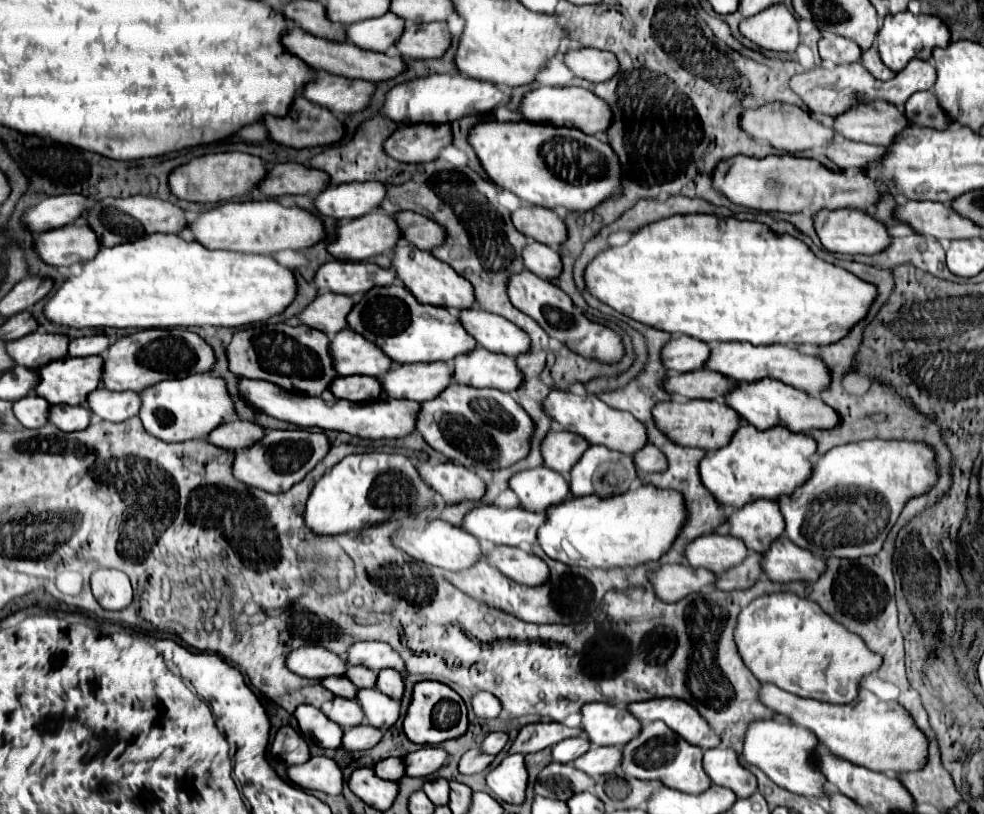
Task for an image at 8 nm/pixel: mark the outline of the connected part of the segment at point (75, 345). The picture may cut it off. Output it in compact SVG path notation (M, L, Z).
M93 335L93 337L79 337L69 343L67 357L87 357L87 355L103 355L103 351L109 347L109 339L105 335Z

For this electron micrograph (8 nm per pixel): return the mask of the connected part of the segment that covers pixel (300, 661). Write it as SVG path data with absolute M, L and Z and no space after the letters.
M317 645L293 649L287 655L285 663L293 673L309 679L323 679L329 675L345 673L345 661L339 655L331 653L329 649L317 647Z

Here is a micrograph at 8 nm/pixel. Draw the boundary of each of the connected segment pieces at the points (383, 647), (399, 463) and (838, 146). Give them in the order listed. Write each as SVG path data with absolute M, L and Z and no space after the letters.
M357 641L347 649L347 665L363 665L373 669L375 673L393 667L397 671L405 671L401 657L387 645L379 641Z
M347 455L331 471L327 471L309 493L305 525L317 535L337 535L367 527L369 523L401 519L401 513L405 519L431 503L433 491L421 483L415 465L405 455Z
M833 139L829 145L825 145L825 157L833 161L839 169L861 169L865 163L877 159L885 151L883 147L867 145L867 143L853 143L849 139Z

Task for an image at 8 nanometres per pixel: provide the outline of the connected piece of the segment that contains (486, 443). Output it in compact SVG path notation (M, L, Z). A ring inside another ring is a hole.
M451 383L435 399L421 403L415 429L435 451L451 461L459 461L465 467L477 463L487 469L501 469L511 467L527 455L533 421L529 421L529 415L525 415L513 393Z

